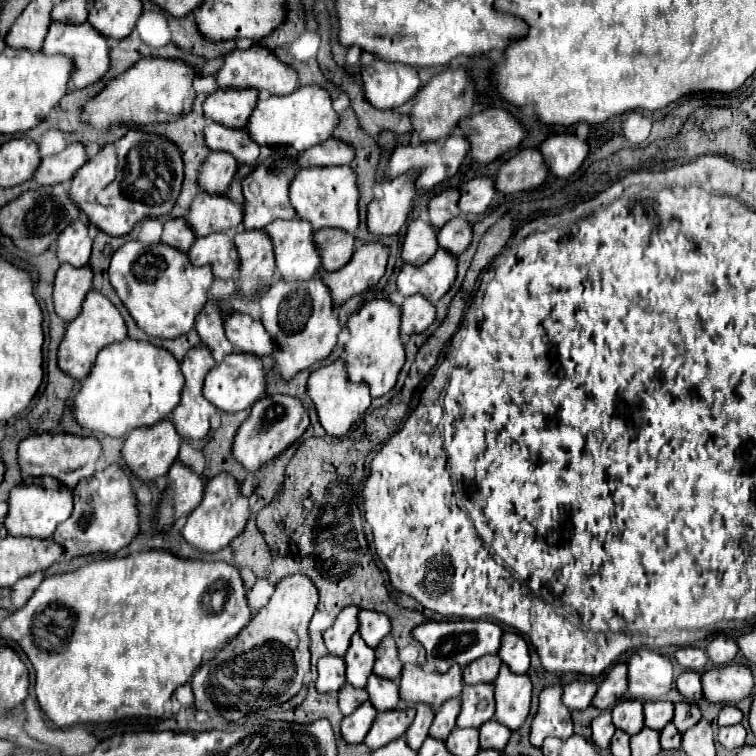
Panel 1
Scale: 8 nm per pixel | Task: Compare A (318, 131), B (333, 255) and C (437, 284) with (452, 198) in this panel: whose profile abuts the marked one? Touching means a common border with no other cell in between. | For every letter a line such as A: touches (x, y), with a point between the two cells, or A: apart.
A: apart
B: apart
C: apart

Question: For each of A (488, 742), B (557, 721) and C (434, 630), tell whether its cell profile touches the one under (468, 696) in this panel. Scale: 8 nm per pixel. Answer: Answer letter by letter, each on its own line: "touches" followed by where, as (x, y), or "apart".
A: touches (485, 723)
B: apart
C: apart

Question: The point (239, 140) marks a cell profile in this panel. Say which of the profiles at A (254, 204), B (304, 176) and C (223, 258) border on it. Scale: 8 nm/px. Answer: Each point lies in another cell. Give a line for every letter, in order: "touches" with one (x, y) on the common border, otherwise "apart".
A: touches (257, 157)
B: apart
C: apart

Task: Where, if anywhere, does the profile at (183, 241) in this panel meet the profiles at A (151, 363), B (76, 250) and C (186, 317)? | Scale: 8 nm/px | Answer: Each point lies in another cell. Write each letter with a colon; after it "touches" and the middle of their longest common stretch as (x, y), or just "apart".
A: apart
B: apart
C: touches (172, 246)

